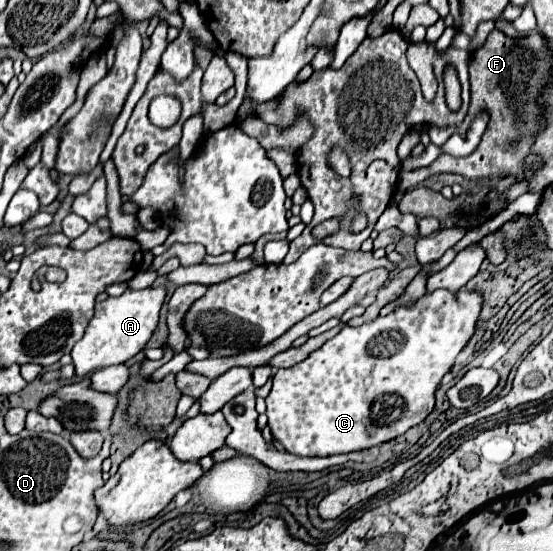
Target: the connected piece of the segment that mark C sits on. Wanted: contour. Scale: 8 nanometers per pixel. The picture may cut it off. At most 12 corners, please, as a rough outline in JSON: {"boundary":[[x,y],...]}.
{"boundary":[[446,289],[344,327],[266,397],[298,457],[404,435],[472,337]]}

